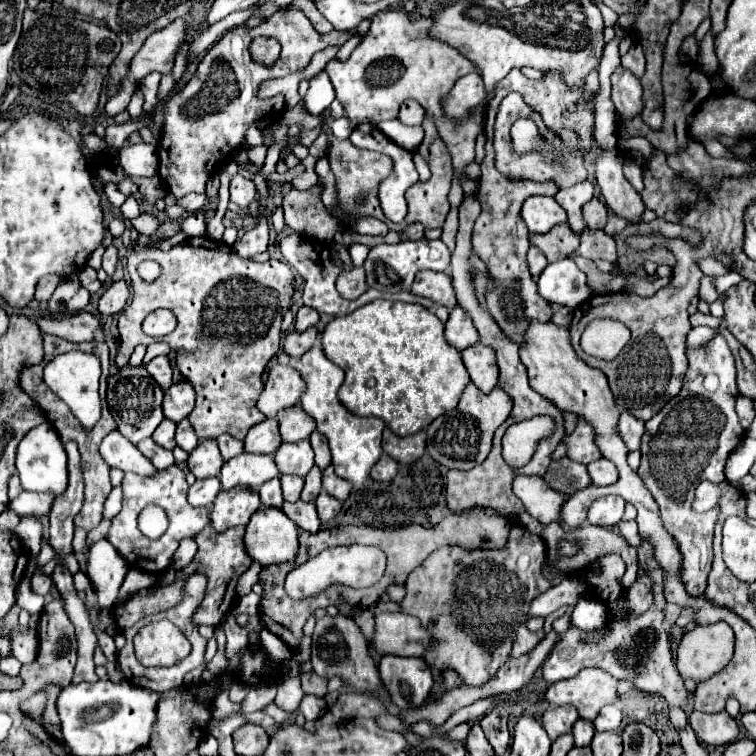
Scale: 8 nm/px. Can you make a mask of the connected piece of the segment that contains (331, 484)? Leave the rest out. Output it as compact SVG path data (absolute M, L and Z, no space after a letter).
M328 466L328 468L324 470L322 488L324 488L328 494L332 494L334 498L340 498L340 500L346 500L348 494L352 492L352 484L350 484L348 480L336 476L336 472L334 472L332 466Z

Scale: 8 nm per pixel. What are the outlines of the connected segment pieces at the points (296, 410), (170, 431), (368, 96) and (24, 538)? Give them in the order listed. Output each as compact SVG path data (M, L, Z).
M290 406L278 412L280 422L280 434L284 442L298 442L310 438L310 434L316 430L316 422L312 416L304 414L300 406Z
M164 418L164 420L160 422L160 426L154 430L152 438L154 438L154 442L156 442L156 444L160 444L160 446L164 446L164 448L172 450L172 448L176 446L174 434L176 434L176 422L172 422L172 420L166 420L166 418Z
M402 10L380 12L372 18L366 38L354 48L350 58L344 62L332 58L326 64L326 72L336 90L336 98L344 106L346 116L354 126L362 122L378 124L382 120L394 120L404 100L416 100L434 116L436 128L448 146L454 170L460 174L462 184L468 180L464 168L474 160L474 140L484 128L484 114L482 110L474 110L468 124L462 128L452 126L452 122L448 122L440 110L440 98L448 94L448 88L452 88L458 78L470 72L480 74L480 68L446 42L428 38L430 26L432 18L410 20Z
M35 516L21 518L18 526L12 532L18 536L18 540L22 542L22 546L32 556L36 556L40 552L42 538L44 538L44 526L42 526L39 518Z

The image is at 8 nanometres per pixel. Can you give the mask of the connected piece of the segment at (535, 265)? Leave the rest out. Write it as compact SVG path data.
M530 246L530 250L528 250L528 264L530 264L530 272L532 272L534 278L548 266L544 252L536 246Z

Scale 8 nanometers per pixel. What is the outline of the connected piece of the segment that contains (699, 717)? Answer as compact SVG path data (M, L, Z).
M694 710L688 718L688 724L696 732L698 740L702 740L708 746L722 746L728 742L734 742L738 736L738 722L722 712L698 712Z

